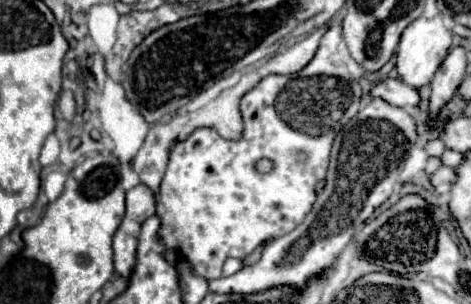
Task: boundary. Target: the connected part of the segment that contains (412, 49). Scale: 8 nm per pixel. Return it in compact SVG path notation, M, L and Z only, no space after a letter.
M435 16L435 18L417 18L413 20L401 34L401 40L397 44L397 72L399 72L399 78L409 84L411 88L421 88L421 86L427 86L437 68L441 66L441 60L445 60L447 52L451 48L451 32L445 28L441 16Z

